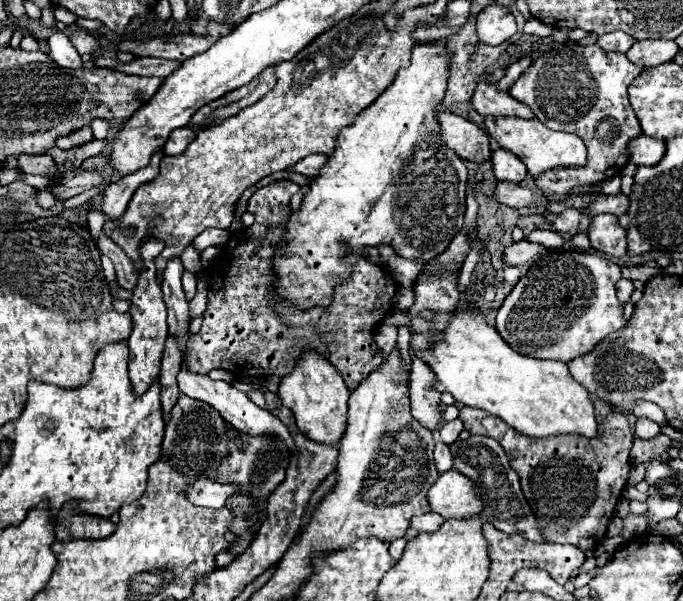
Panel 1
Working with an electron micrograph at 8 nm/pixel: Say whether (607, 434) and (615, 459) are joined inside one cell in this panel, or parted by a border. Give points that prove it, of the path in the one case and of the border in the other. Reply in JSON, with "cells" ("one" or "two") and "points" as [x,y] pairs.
{"cells":"one","points":[[610,452],[612,462]]}

